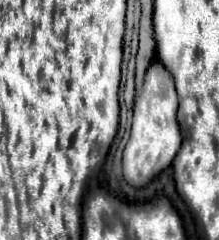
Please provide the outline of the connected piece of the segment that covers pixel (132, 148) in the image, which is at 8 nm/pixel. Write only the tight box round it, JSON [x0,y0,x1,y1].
[123,61,181,187]

